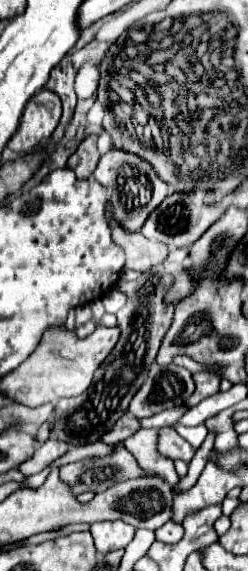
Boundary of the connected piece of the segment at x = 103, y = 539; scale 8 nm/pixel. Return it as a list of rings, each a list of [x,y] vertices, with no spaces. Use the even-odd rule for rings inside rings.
[[[122,520],[98,522],[98,524],[90,526],[90,532],[94,536],[94,544],[100,554],[108,554],[112,550],[126,548],[126,544],[134,536],[134,528],[130,528],[130,524],[126,524]]]

